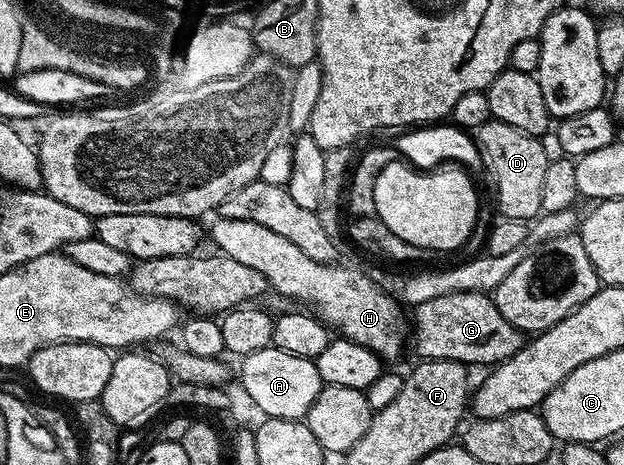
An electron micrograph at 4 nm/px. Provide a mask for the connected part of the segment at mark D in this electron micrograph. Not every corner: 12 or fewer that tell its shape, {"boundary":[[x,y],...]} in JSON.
{"boundary":[[492,118],[474,131],[504,219],[534,220],[549,153]]}

